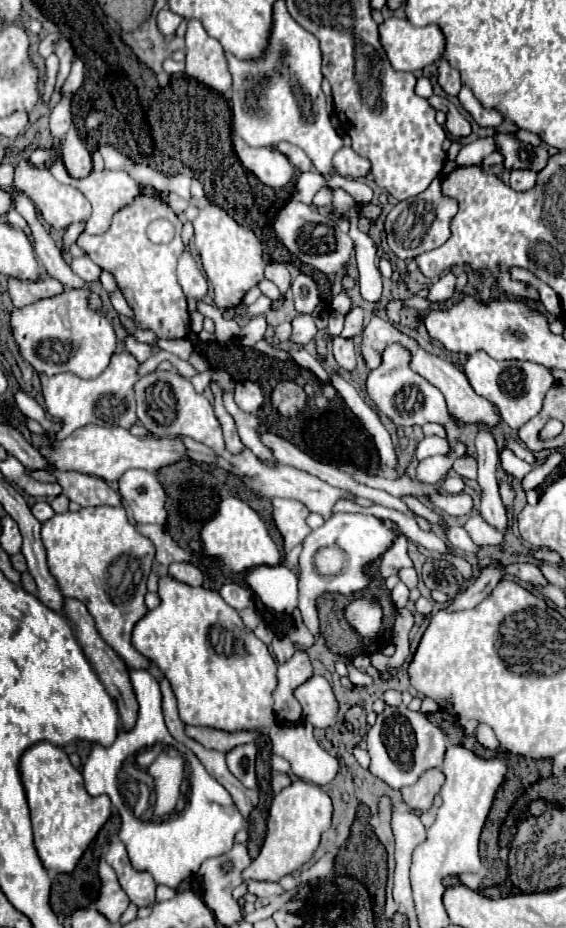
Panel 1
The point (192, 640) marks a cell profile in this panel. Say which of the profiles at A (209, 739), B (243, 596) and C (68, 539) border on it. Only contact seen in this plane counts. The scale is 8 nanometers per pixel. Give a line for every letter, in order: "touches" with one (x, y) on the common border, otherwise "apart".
A: touches (221, 729)
B: touches (226, 602)
C: touches (131, 639)

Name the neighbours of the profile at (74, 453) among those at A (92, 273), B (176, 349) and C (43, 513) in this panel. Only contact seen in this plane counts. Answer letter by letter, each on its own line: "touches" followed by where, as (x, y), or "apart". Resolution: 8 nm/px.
A: apart
B: apart
C: apart

